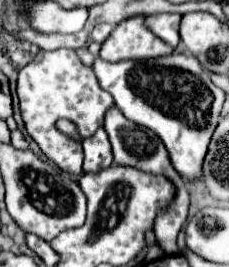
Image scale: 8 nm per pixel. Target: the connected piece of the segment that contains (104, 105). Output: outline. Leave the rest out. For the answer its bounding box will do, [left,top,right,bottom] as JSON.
[18,49,114,175]

